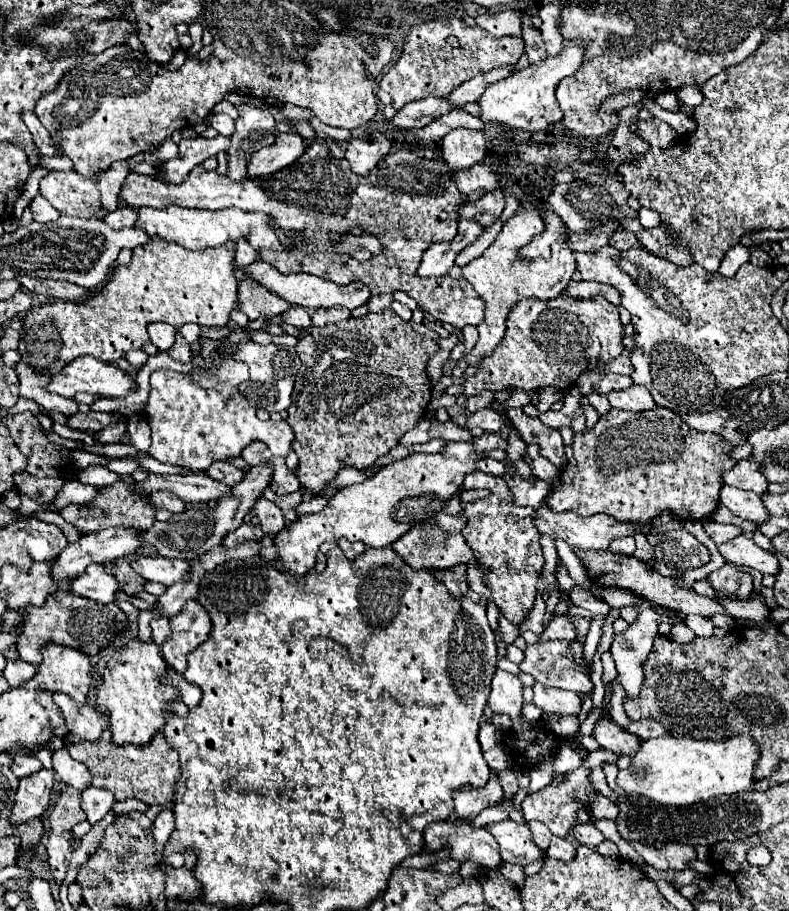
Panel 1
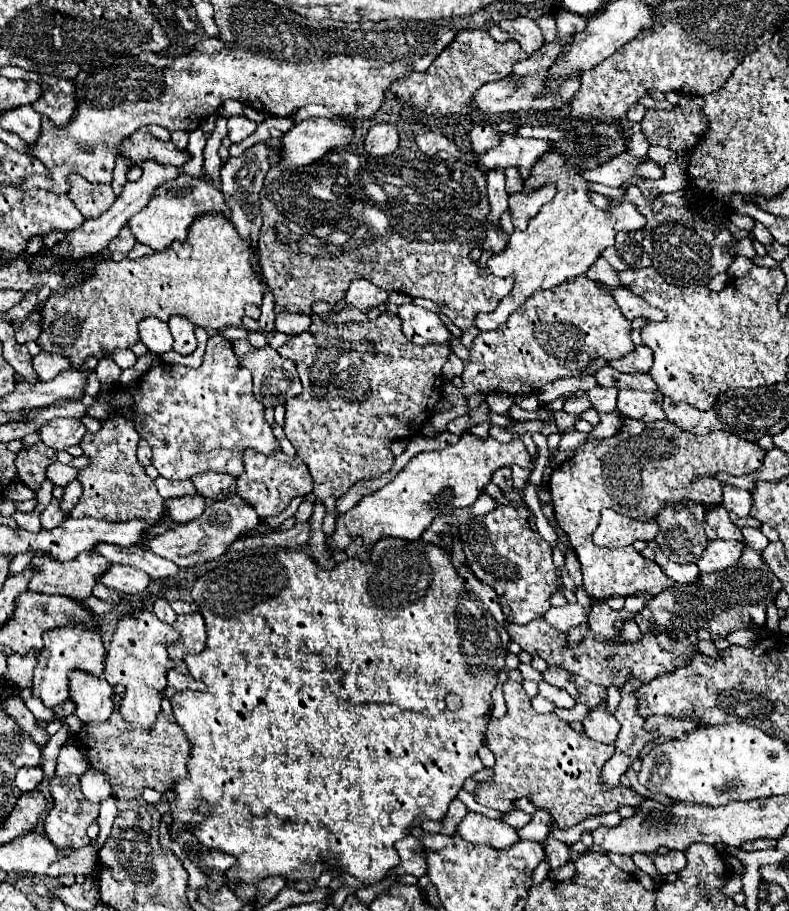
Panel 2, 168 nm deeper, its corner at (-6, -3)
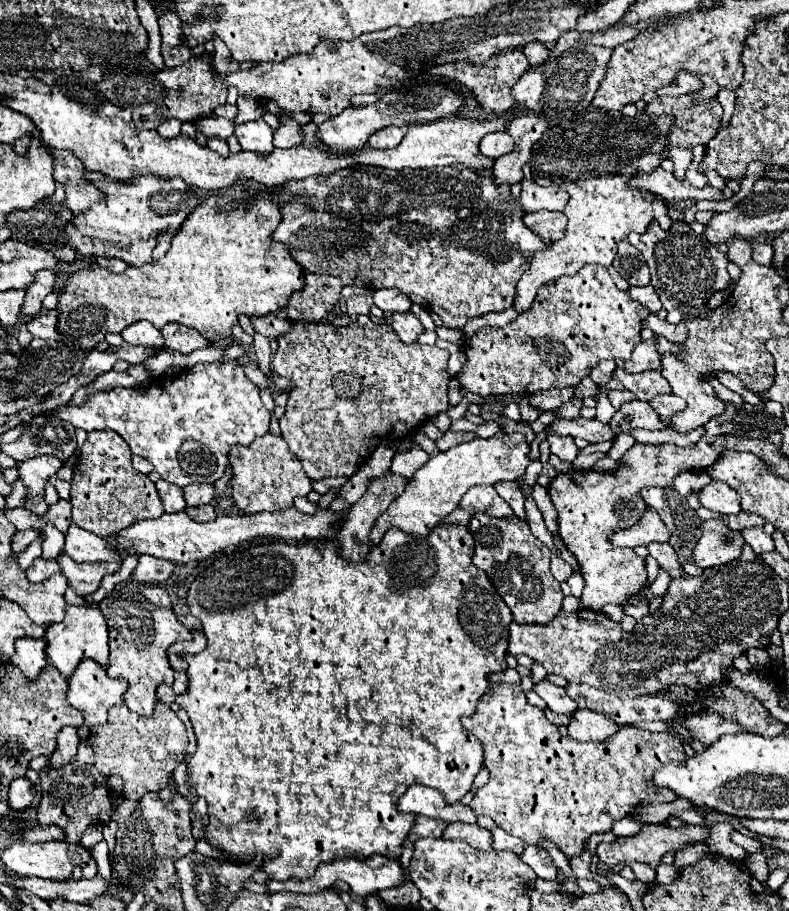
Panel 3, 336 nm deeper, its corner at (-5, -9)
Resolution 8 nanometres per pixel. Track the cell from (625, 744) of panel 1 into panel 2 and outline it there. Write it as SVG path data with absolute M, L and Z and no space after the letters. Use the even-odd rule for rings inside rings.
M596 708L590 710L590 714L584 718L582 722L584 726L584 734L596 742L616 742L618 732L620 732L620 724L618 720L606 710L606 708Z

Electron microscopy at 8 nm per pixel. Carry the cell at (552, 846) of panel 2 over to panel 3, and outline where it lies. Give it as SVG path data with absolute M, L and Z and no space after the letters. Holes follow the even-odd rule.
M527 846L525 852L521 854L521 860L525 864L529 864L539 878L543 878L543 880L555 880L557 878L557 866L553 864L547 850L543 850L539 846Z

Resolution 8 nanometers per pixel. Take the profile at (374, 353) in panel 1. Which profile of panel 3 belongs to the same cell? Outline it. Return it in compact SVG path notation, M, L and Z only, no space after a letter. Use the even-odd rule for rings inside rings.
M359 316L355 324L343 328L329 321L297 322L289 334L279 338L279 348L271 362L275 374L293 382L285 414L279 418L283 440L301 460L303 470L313 482L337 476L349 478L379 444L409 438L421 424L449 408L447 384L451 376L447 372L447 360L447 350L421 342L403 344L391 324L375 322L369 316Z

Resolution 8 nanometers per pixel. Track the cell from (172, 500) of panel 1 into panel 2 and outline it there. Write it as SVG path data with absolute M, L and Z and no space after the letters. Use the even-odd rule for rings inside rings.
M182 496L182 498L172 498L166 500L164 504L164 514L172 514L176 522L192 522L196 520L206 508L206 500L202 496Z

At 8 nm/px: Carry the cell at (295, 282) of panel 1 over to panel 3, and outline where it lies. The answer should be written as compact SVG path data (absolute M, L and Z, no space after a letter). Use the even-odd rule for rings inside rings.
M377 290L375 292L375 306L381 308L383 312L407 312L411 308L409 296L401 294L399 290Z

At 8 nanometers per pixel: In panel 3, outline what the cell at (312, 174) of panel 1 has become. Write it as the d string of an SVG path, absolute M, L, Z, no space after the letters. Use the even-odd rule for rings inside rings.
M355 164L355 168L343 168L343 172L331 172L331 176L309 176L307 180L291 180L291 184L285 184L283 188L279 188L279 192L275 192L275 200L279 200L279 208L283 208L283 220L281 220L279 228L273 232L273 238L271 238L271 240L279 242L279 244L287 244L287 250L291 252L291 258L293 258L297 264L301 264L303 276L305 276L305 288L303 288L301 292L293 294L289 306L281 310L281 312L285 314L285 318L287 318L289 322L293 322L293 324L295 324L295 322L323 322L329 314L335 312L337 302L339 302L339 298L341 298L343 286L365 286L365 288L369 288L369 290L397 288L399 292L403 292L405 296L409 296L409 298L413 300L413 304L419 304L419 306L423 306L423 308L435 312L435 314L443 320L443 326L447 326L447 328L463 328L463 326L467 324L467 320L471 320L471 318L475 318L475 316L485 316L485 314L489 314L489 312L503 312L503 310L511 308L511 306L513 306L513 296L515 296L515 286L517 286L519 278L523 276L523 272L529 268L531 254L533 254L535 250L543 250L543 248L547 246L545 240L541 240L539 236L535 236L535 234L523 224L521 218L523 218L523 212L525 212L525 210L521 208L521 202L519 202L519 200L511 198L509 186L499 186L499 188L497 188L497 186L493 184L491 174L477 174L477 172L465 170L465 168L459 170L459 166L455 166L455 168L423 168L423 172L387 172L387 168L363 168L363 164Z

